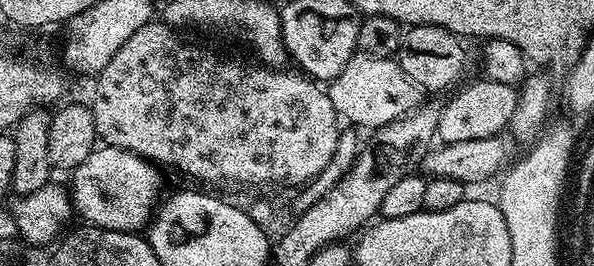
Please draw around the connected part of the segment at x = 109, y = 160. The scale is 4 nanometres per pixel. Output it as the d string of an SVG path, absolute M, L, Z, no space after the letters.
M106 145L96 146L95 151L89 153L89 157L85 157L85 161L81 161L81 165L69 175L74 214L80 215L84 224L93 227L142 232L150 224L164 194L162 174L164 172L156 164L137 153Z

